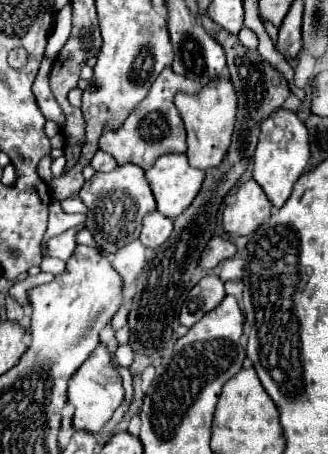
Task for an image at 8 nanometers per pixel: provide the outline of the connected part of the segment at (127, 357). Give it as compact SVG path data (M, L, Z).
M129 344L119 346L117 352L115 352L115 360L117 360L119 366L127 366L129 368L131 362L133 362L133 350L131 350L131 346Z

